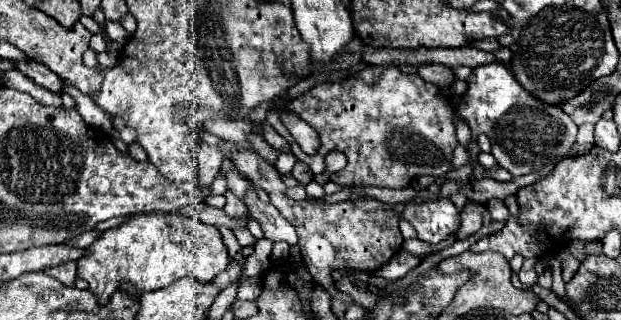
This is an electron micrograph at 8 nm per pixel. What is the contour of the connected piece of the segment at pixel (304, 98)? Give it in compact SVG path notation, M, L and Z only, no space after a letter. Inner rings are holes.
M365 67L363 71L359 71L359 75L355 77L347 77L339 83L321 83L315 85L313 89L309 89L307 93L303 93L301 97L297 97L295 101L291 101L287 105L289 113L295 113L297 117L301 117L303 121L307 121L321 139L321 147L315 155L307 155L301 151L301 147L295 143L295 139L291 137L291 133L287 131L287 127L281 123L279 111L271 109L267 113L267 121L269 125L287 139L293 155L303 161L305 165L309 165L309 169L317 175L325 171L325 155L329 151L341 151L347 155L347 167L333 173L331 181L339 183L343 187L389 187L389 189L403 189L409 185L409 181L417 175L433 175L433 177L441 177L451 169L451 155L453 149L457 145L457 137L455 137L455 123L453 123L453 115L455 109L451 105L447 105L447 101L437 97L437 87L433 83L423 81L419 75L407 75L403 71L399 71L397 67Z

